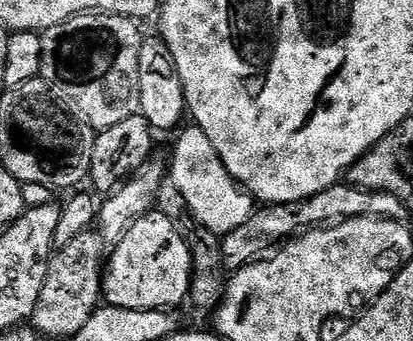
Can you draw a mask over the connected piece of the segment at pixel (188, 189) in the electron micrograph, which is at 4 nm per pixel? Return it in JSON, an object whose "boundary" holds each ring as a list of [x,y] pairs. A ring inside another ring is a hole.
{"boundary":[[[183,128],[177,134],[179,137],[174,145],[172,179],[176,187],[180,187],[180,195],[184,195],[184,203],[188,203],[192,215],[204,227],[208,227],[208,231],[219,235],[236,231],[236,227],[243,225],[253,215],[256,202],[238,182],[232,179],[220,155],[216,155],[216,147],[212,147],[208,135],[204,135],[204,131],[200,128],[189,128]]]}

